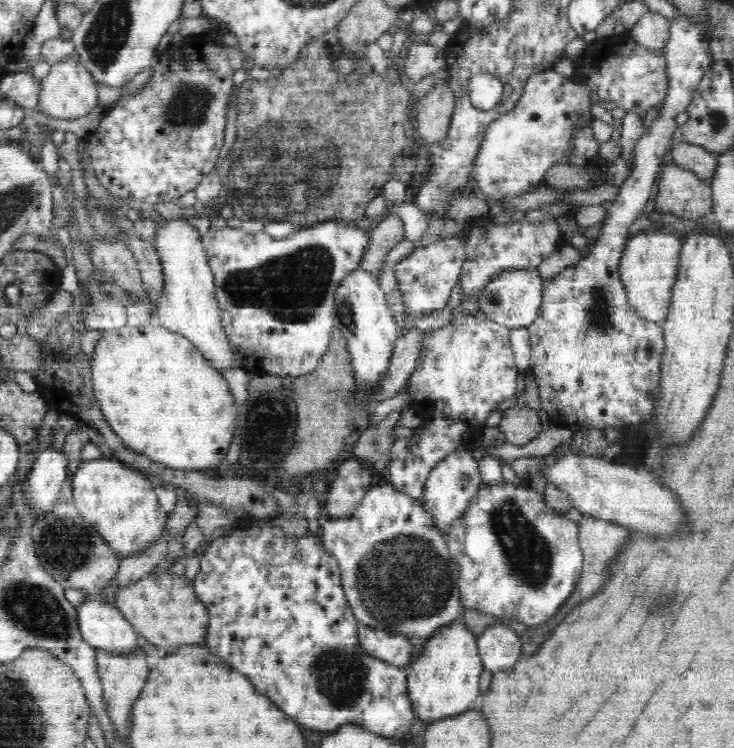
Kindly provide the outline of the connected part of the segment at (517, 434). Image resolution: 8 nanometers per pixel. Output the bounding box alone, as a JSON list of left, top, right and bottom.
[498,403,542,446]

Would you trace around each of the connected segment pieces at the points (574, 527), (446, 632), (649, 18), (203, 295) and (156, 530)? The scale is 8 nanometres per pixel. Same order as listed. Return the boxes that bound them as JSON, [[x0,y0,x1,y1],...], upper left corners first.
[[447,483,583,627],[403,618,484,723],[629,11,670,52],[153,220,236,372],[72,457,170,560]]

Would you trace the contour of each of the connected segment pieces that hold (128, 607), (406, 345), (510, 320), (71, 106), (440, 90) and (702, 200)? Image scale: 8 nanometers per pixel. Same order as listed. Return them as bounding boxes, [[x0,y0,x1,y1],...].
[[111,573,207,656],[378,327,426,400],[476,269,545,328],[36,60,98,120],[414,78,455,141],[655,163,713,220]]

